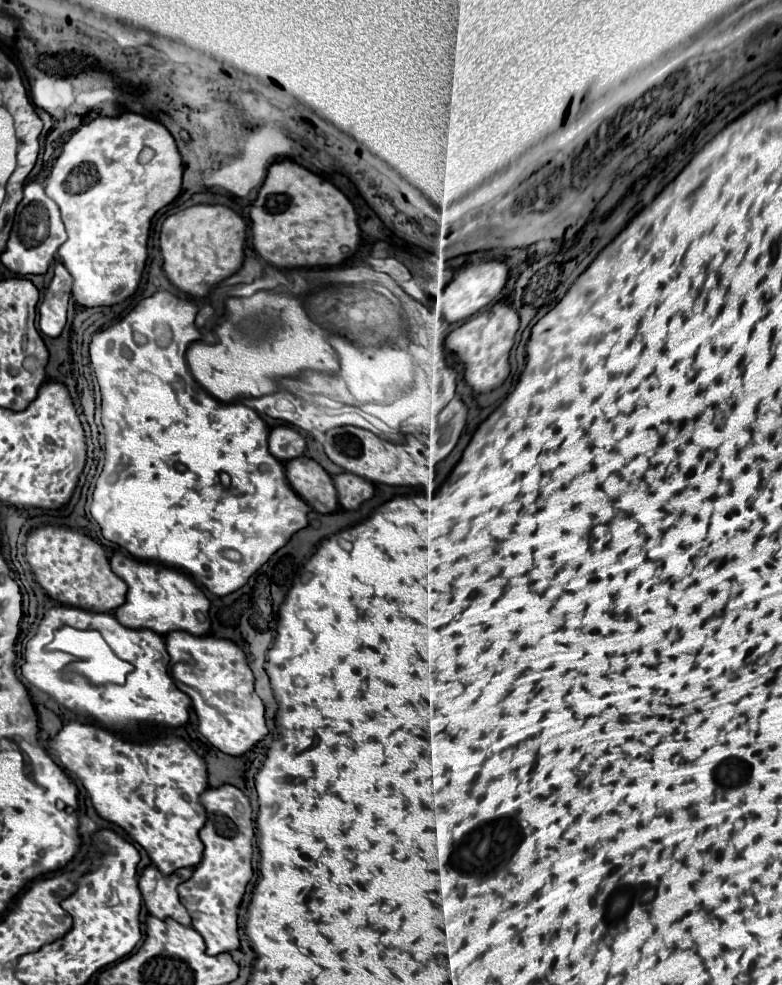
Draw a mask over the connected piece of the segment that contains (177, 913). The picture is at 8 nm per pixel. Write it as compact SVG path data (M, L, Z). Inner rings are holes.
M147 866L139 878L139 890L143 894L147 910L161 920L173 918L179 924L189 926L191 916L177 896L177 886L189 878L191 878L191 868L181 868L175 874L165 876L155 866Z

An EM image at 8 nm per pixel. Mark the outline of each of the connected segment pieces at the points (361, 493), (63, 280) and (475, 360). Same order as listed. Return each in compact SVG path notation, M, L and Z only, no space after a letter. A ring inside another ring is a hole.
M341 472L335 478L335 488L337 488L337 496L339 496L339 504L345 510L357 510L365 500L369 500L375 492L375 486L357 476L357 474L349 474L349 472Z
M63 264L55 266L55 276L47 286L39 306L39 328L47 336L59 336L67 322L67 306L71 298L73 278Z
M497 302L489 310L473 314L467 322L463 322L447 336L445 348L451 350L457 356L457 360L465 366L463 378L475 394L499 388L509 376L509 352L513 348L517 330L519 330L517 312L513 312L513 308L509 308L505 302Z

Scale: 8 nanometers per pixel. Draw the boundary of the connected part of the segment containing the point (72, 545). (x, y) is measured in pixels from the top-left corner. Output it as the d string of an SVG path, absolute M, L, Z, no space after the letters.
M41 526L27 536L25 548L35 580L53 600L91 612L111 612L125 602L125 582L111 570L103 546L93 538L65 526Z

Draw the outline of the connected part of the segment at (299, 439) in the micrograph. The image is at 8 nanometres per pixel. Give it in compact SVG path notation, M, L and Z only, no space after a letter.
M275 426L269 434L269 452L277 460L293 460L305 452L305 438L289 426Z

